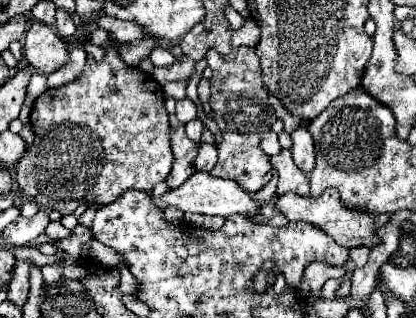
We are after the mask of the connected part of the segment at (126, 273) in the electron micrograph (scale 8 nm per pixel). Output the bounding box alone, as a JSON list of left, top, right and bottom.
[118,266,138,296]

